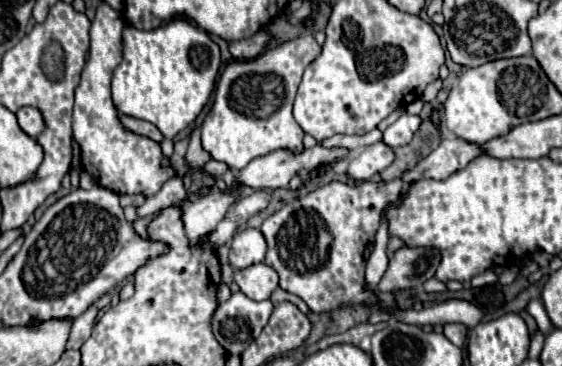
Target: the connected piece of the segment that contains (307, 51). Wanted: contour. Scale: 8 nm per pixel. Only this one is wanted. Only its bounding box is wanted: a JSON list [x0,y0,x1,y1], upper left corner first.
[202,33,320,171]

